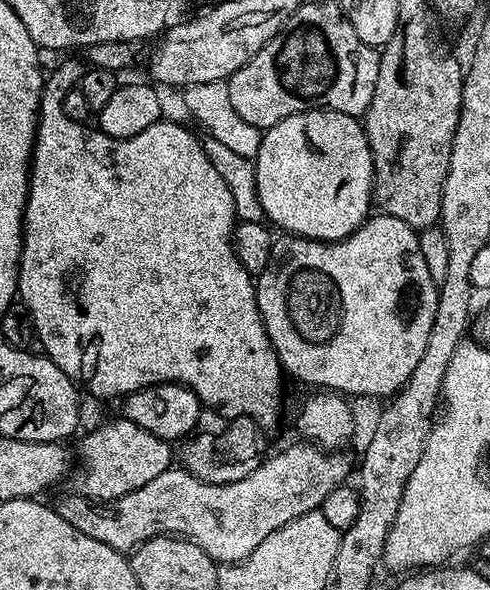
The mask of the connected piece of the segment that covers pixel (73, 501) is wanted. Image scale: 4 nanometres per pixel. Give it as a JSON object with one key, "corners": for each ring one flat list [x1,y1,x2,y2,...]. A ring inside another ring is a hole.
{"corners":[[311,442,299,443,274,453,272,457,269,455,249,476,238,482,207,484,187,468,173,466,158,474,158,478,146,482,146,486,138,486,138,490,116,500,92,500,88,496,73,494,58,497,54,507,58,515,66,518,74,530,82,530,86,538,106,542,106,546,125,554,132,553,142,542,155,536,180,536,202,546,202,550,206,550,217,565,236,564,254,554,260,543,274,534,274,530,286,526,286,522,294,522,294,518,302,518,302,514,317,511,322,502,326,502,326,494,345,483,351,472,353,475,354,460,347,456,347,451,325,450]]}

